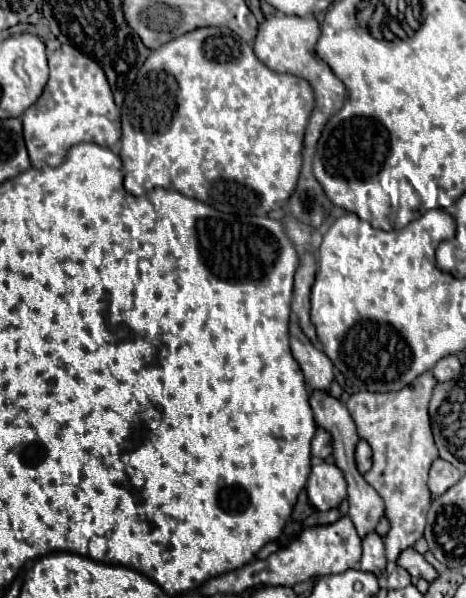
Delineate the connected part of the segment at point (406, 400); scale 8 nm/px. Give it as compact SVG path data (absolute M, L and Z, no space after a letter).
M423 373L397 393L355 393L347 401L347 409L357 425L357 433L373 449L373 467L363 475L365 481L381 495L385 503L385 517L389 519L389 533L385 535L387 559L395 561L397 553L411 547L425 529L425 515L431 505L427 489L429 465L437 459L437 447L431 435L427 405L437 379Z

